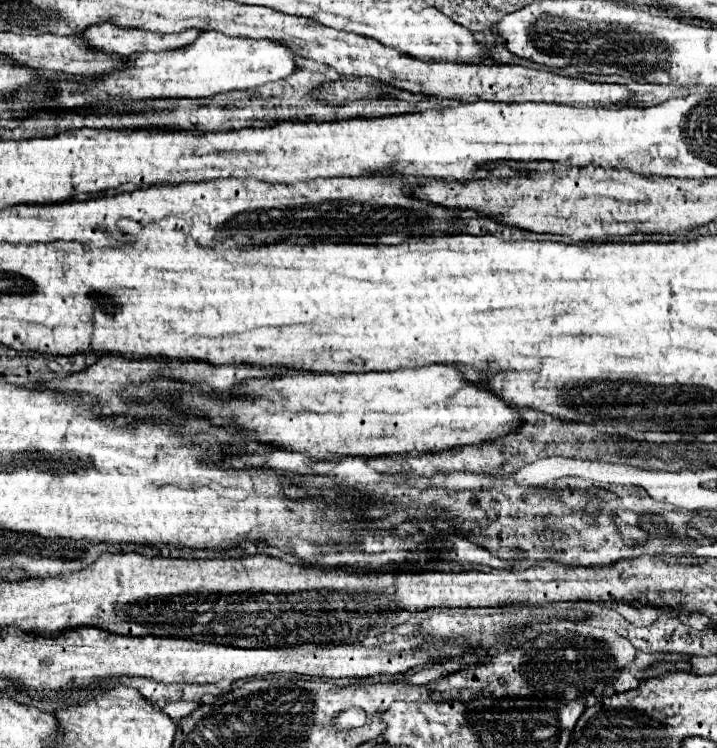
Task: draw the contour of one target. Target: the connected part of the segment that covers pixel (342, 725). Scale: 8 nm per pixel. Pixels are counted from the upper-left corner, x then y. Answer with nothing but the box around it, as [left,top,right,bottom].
[337,708,363,730]

